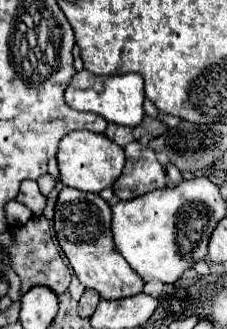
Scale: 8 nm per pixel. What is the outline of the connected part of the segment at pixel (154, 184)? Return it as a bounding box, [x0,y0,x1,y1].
[113,141,165,201]

